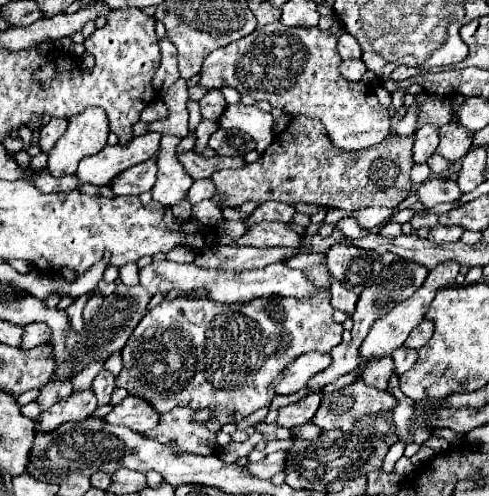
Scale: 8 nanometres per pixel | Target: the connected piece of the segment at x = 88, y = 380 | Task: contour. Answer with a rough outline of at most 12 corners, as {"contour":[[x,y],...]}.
{"contour":[[91,361],[72,378],[73,392],[91,387],[104,363]]}

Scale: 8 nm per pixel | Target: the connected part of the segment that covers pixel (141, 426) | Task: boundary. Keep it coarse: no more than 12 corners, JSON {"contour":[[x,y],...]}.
{"contour":[[127,396],[105,416],[145,434],[161,414],[147,400]]}

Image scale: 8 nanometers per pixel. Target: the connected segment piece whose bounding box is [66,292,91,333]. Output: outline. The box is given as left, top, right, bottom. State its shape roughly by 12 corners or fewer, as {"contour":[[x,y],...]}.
{"contour":[[90,293],[79,296],[66,309],[77,333],[84,329],[82,312]]}

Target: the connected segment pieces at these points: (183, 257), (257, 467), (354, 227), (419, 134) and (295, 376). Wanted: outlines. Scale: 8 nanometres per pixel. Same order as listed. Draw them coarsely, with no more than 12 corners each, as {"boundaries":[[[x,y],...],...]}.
{"boundaries":[[[177,247],[166,259],[182,264],[194,262],[195,252]],[[277,450],[257,464],[247,464],[259,478],[285,470],[285,452]],[[346,217],[335,228],[356,239],[370,234],[354,218]],[[439,126],[415,132],[413,160],[427,162],[439,144]],[[309,352],[293,360],[281,378],[275,394],[295,394],[311,376],[325,370],[329,354]]]}

